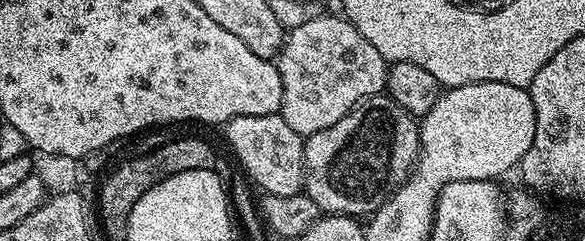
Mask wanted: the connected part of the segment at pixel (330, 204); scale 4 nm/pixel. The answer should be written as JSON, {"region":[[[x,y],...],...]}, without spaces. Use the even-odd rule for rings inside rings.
{"region":[[[387,94],[369,95],[342,121],[304,140],[304,190],[321,212],[368,217],[407,181],[420,158],[417,120]]]}

